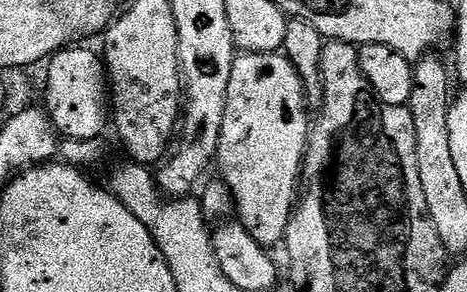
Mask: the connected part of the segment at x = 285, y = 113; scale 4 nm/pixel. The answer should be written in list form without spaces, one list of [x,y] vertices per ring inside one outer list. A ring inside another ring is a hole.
[[[238,53],[233,59],[231,81],[227,83],[227,108],[223,112],[223,128],[217,145],[216,169],[221,169],[220,181],[233,194],[236,217],[255,236],[259,245],[280,247],[299,198],[299,183],[303,178],[305,151],[311,133],[311,113],[305,96],[305,85],[299,72],[284,53]]]

